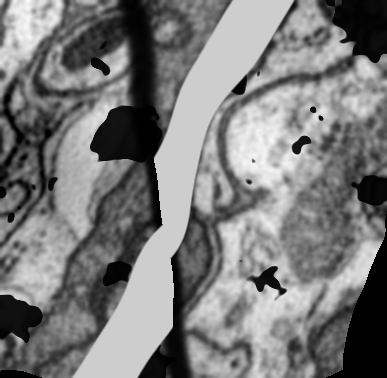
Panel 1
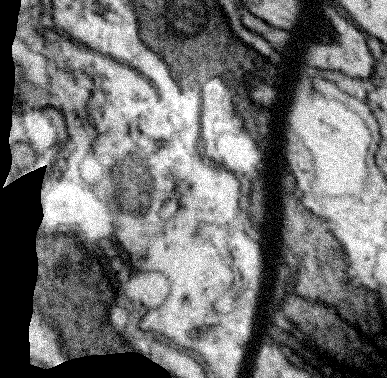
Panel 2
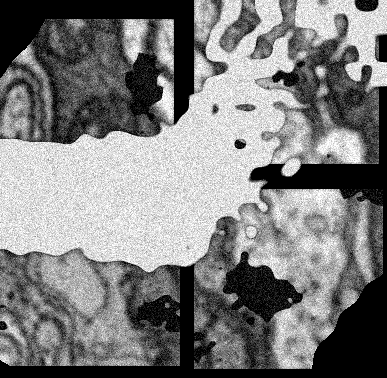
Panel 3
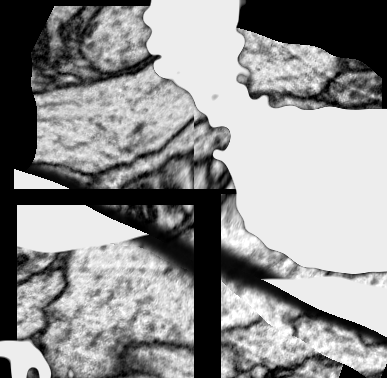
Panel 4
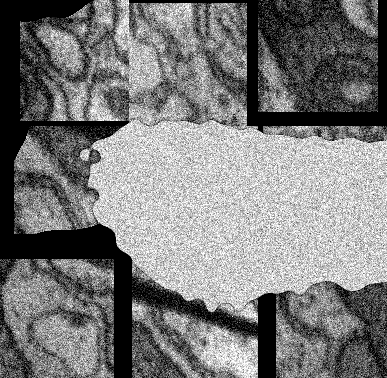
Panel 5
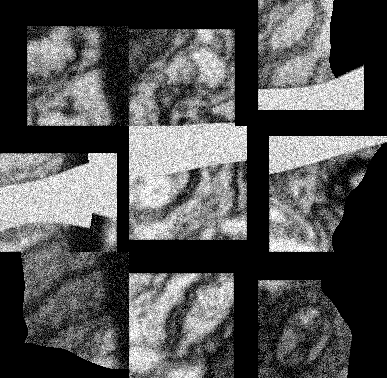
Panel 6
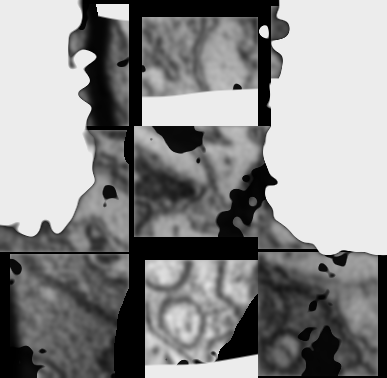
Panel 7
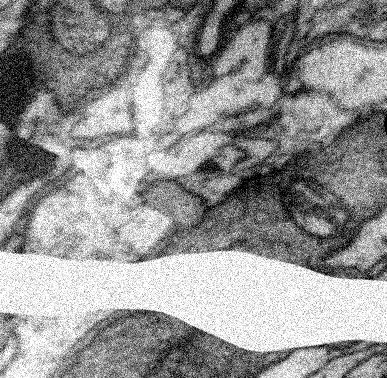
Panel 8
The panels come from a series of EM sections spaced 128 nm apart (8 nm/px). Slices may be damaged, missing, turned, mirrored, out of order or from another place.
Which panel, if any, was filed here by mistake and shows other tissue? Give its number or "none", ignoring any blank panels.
4

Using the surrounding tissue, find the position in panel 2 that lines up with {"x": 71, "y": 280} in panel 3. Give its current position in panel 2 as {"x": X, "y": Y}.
{"x": 365, "y": 160}

